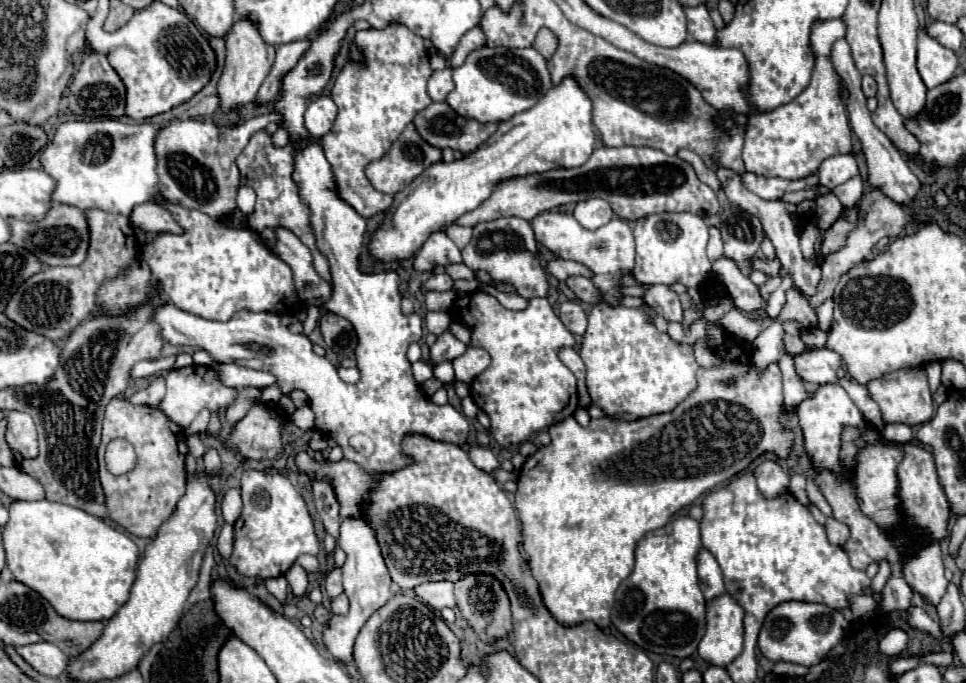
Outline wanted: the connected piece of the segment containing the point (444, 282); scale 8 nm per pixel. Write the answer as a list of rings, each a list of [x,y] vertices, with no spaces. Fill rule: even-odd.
[[[432,274],[430,276],[430,280],[428,282],[424,282],[424,286],[422,286],[422,290],[426,292],[426,290],[452,290],[452,284],[454,284],[454,280],[448,276],[448,274]]]

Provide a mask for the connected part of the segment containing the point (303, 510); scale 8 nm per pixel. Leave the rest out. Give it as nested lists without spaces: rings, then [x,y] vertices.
[[[246,470],[240,480],[242,486],[242,514],[234,524],[234,550],[228,562],[236,568],[242,576],[256,576],[262,580],[284,576],[288,568],[296,562],[302,554],[318,554],[318,538],[314,534],[312,518],[308,514],[308,508],[302,500],[302,496],[296,492],[292,482],[282,474],[266,474],[258,470]]]

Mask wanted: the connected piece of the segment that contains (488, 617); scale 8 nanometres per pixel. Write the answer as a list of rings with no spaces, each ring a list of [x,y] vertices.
[[[466,576],[464,580],[456,582],[454,586],[456,602],[462,612],[462,616],[468,620],[468,626],[478,634],[478,638],[486,644],[494,644],[496,640],[506,638],[512,632],[512,616],[510,616],[510,600],[500,588],[498,580],[492,580],[490,576]]]

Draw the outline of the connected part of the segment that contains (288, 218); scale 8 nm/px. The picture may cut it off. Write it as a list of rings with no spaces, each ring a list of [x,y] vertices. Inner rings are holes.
[[[258,130],[256,134],[252,134],[248,146],[242,150],[242,154],[238,156],[236,164],[240,168],[242,174],[242,184],[244,186],[252,186],[256,190],[256,206],[254,212],[248,216],[248,224],[252,230],[264,230],[264,228],[286,228],[290,232],[294,232],[312,252],[314,252],[314,266],[316,272],[324,278],[330,280],[330,268],[328,268],[328,260],[324,254],[320,254],[316,250],[316,240],[310,228],[310,212],[308,206],[300,200],[298,196],[298,186],[292,180],[292,170],[294,170],[294,150],[300,144],[288,144],[284,148],[276,148],[272,146],[270,134],[266,134],[264,130]]]

